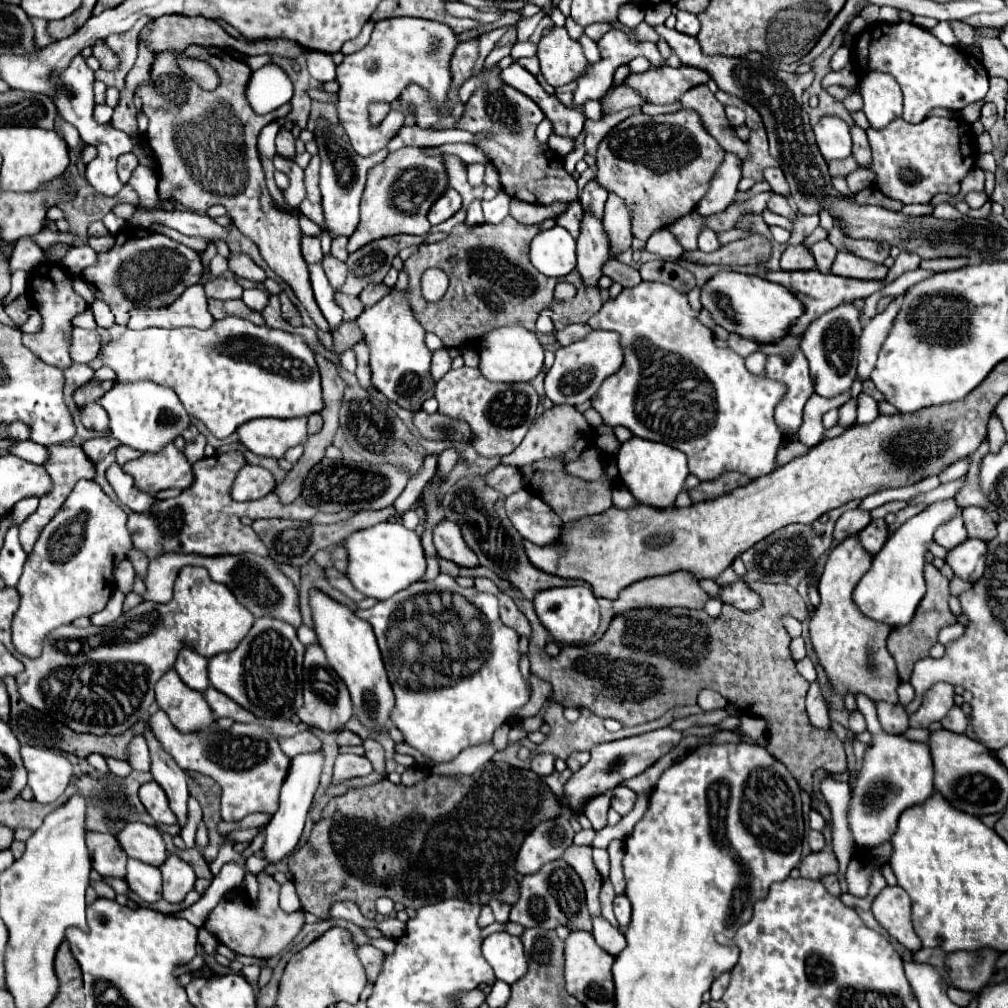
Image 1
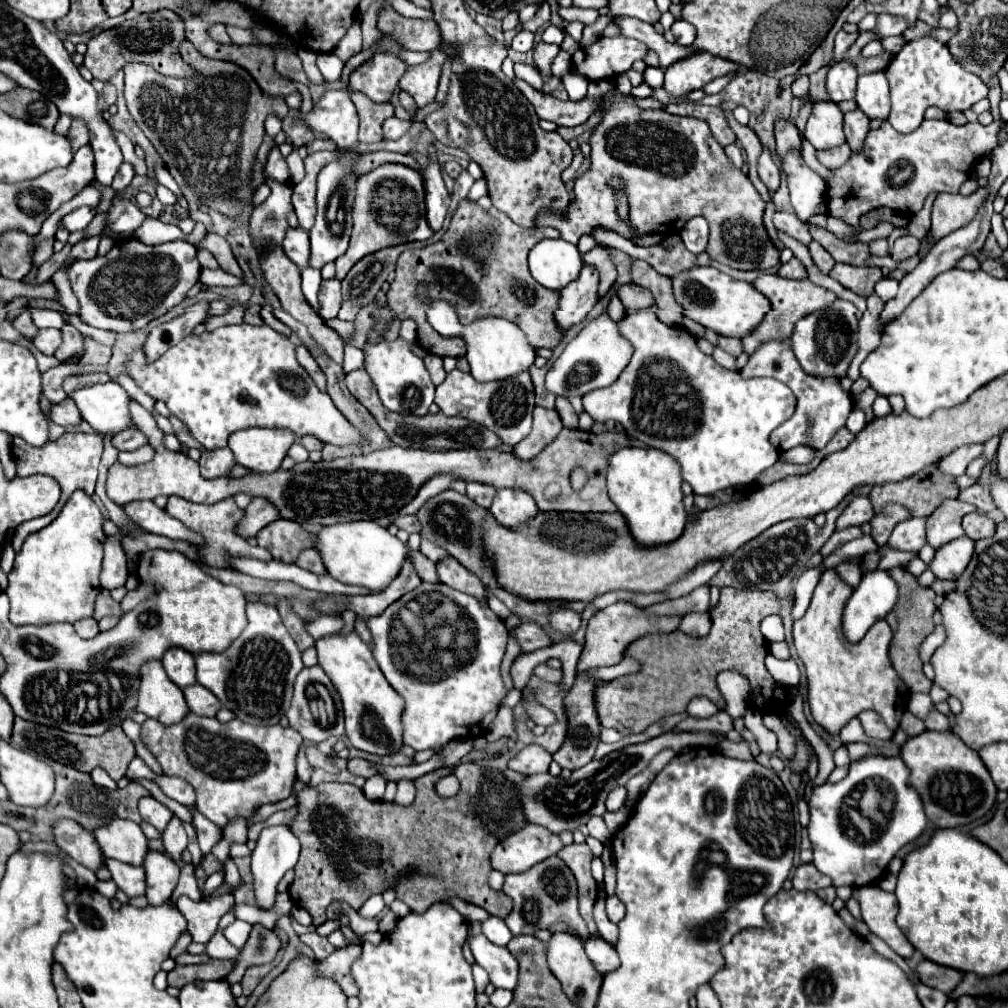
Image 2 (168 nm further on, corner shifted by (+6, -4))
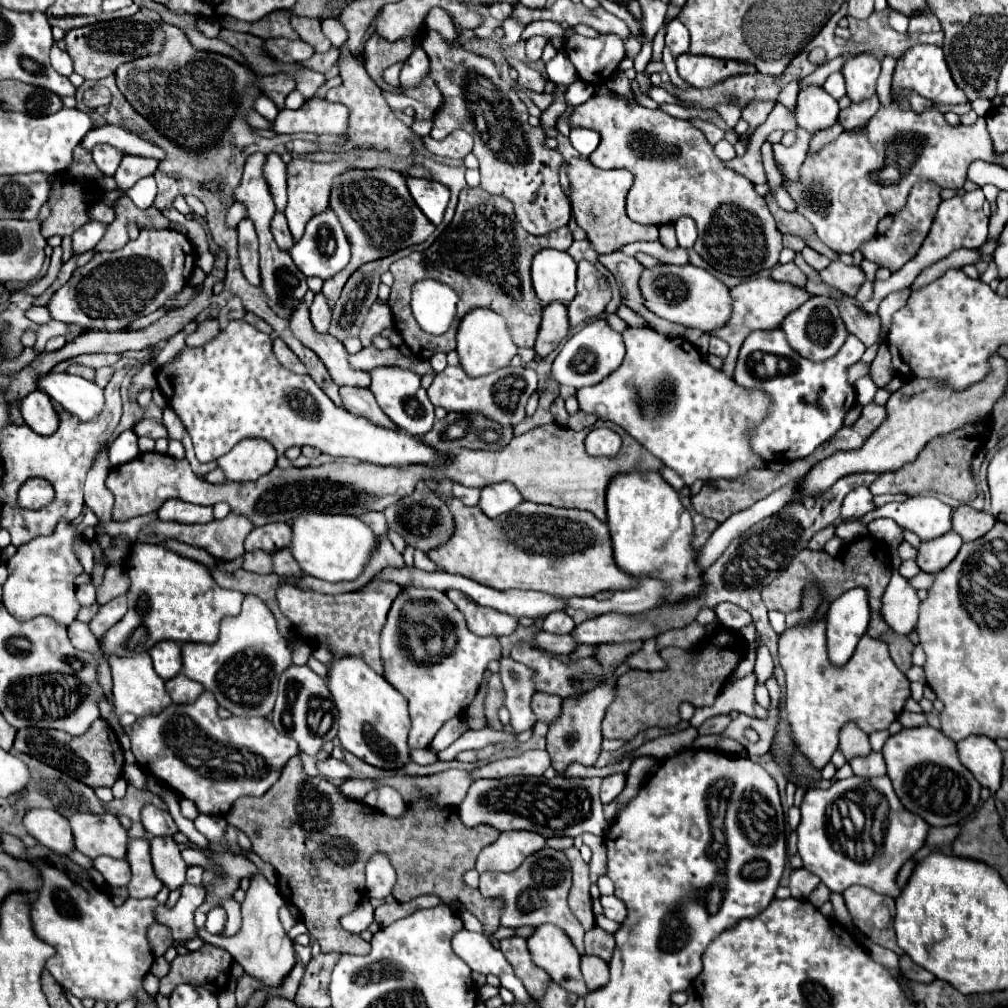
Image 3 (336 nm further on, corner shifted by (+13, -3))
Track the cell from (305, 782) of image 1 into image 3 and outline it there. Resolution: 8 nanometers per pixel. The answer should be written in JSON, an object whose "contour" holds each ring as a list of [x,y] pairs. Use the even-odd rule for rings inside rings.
{"contour":[[[259,873],[257,877],[251,879],[251,885],[247,889],[247,897],[241,903],[241,915],[243,923],[237,935],[233,937],[217,937],[209,939],[207,943],[223,947],[225,951],[231,953],[231,957],[245,969],[245,973],[261,983],[261,987],[281,987],[285,977],[291,973],[291,969],[297,963],[295,957],[295,947],[285,929],[281,927],[277,909],[285,905],[283,897],[279,891]]]}

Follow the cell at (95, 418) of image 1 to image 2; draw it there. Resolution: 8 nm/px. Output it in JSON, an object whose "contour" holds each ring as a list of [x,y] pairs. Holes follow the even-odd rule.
{"contour":[[[68,396],[62,402],[58,402],[58,404],[52,406],[50,420],[56,422],[56,424],[60,424],[60,426],[78,426],[82,422],[82,414],[80,414],[76,402]]]}

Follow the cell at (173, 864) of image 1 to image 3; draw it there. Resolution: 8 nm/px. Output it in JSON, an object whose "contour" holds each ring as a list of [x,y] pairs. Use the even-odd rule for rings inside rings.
{"contour":[[[133,839],[127,845],[127,861],[131,865],[131,881],[127,885],[129,897],[145,899],[155,897],[161,891],[161,881],[155,879],[151,855],[149,855],[149,841]]]}

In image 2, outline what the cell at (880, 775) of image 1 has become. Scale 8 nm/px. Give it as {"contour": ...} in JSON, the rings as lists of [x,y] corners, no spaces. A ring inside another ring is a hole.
{"contour":[[[866,754],[858,760],[854,760],[850,764],[850,772],[844,780],[840,780],[838,784],[822,784],[814,788],[814,794],[810,798],[810,824],[808,824],[808,834],[812,840],[812,850],[814,850],[814,866],[818,870],[822,870],[824,874],[828,874],[834,880],[834,886],[866,886],[872,884],[874,880],[878,880],[888,862],[894,858],[894,854],[908,842],[916,840],[924,830],[926,830],[926,814],[924,814],[924,804],[920,800],[920,796],[916,794],[916,790],[910,784],[910,770],[908,766],[902,762],[900,756],[884,756],[884,754]],[[854,790],[872,790],[878,792],[880,796],[880,804],[878,804],[878,812],[880,818],[868,818],[860,806],[850,806],[848,800],[852,800],[852,792]]]}

